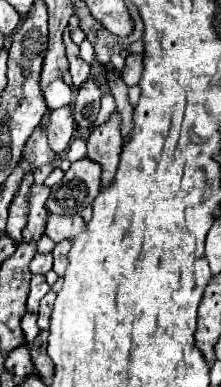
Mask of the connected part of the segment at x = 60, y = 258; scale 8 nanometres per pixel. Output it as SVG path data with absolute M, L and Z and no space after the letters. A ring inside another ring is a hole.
M63 240L63 242L59 242L59 244L55 244L55 248L53 248L53 258L55 258L55 264L53 264L53 270L59 274L59 276L63 276L63 272L65 272L65 266L67 266L67 252L69 252L69 248L71 248L71 240Z

